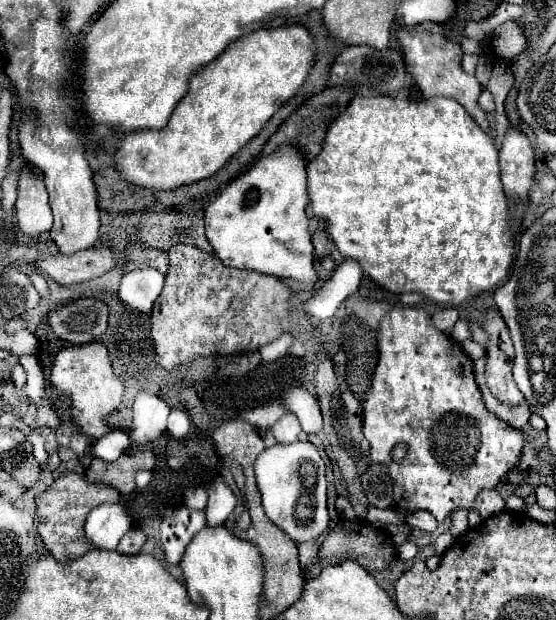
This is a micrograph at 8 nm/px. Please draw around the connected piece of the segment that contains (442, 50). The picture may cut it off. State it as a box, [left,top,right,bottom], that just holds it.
[395,28,489,132]

